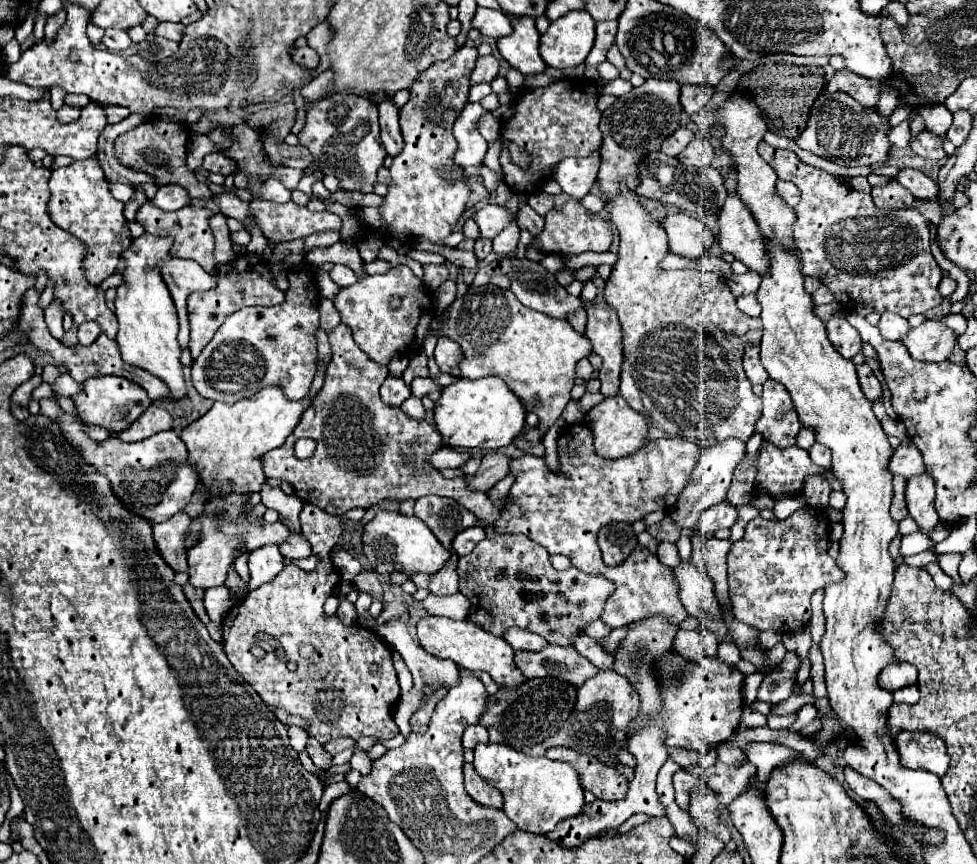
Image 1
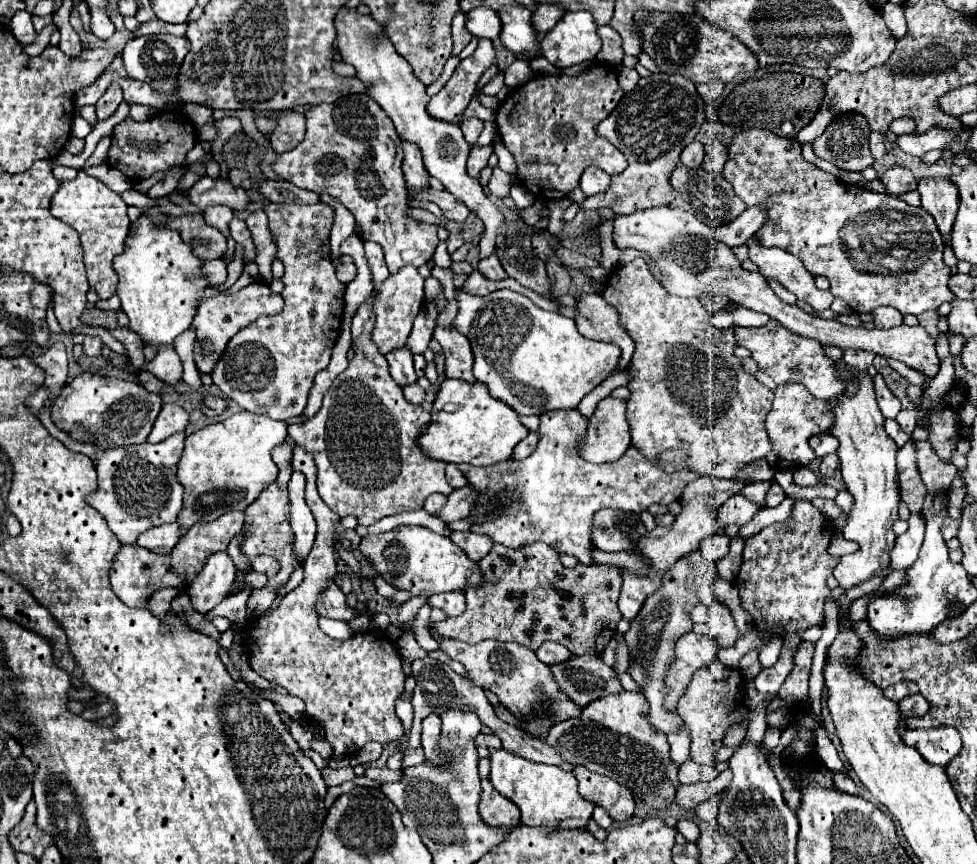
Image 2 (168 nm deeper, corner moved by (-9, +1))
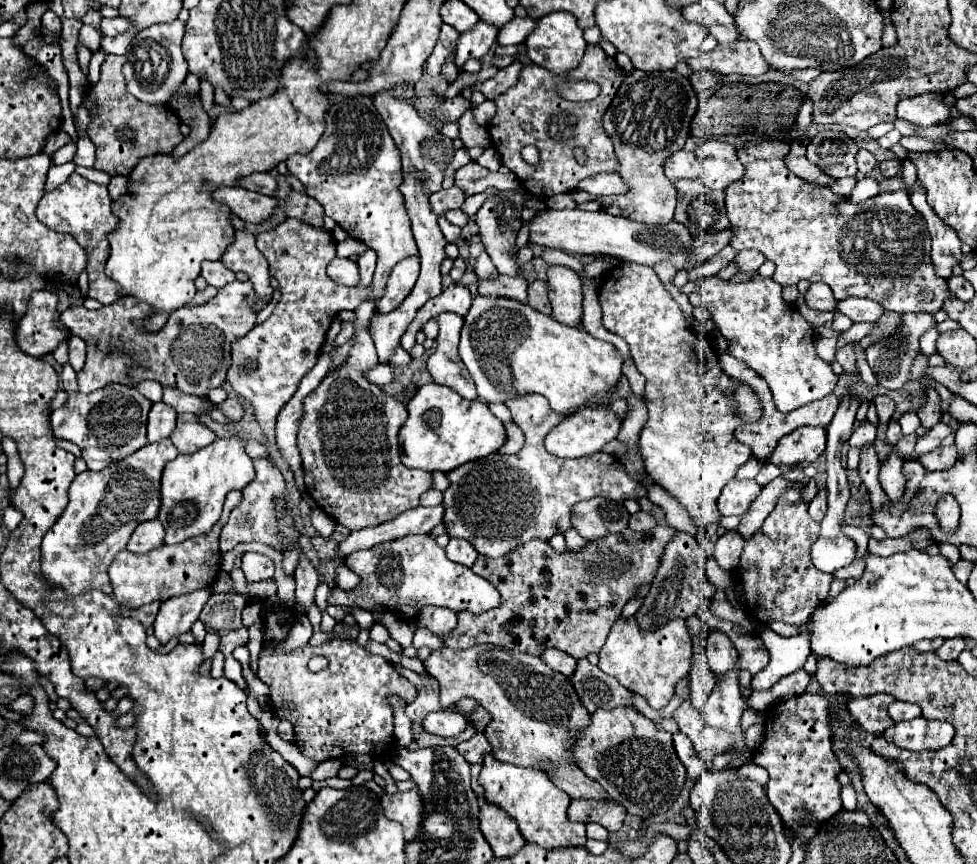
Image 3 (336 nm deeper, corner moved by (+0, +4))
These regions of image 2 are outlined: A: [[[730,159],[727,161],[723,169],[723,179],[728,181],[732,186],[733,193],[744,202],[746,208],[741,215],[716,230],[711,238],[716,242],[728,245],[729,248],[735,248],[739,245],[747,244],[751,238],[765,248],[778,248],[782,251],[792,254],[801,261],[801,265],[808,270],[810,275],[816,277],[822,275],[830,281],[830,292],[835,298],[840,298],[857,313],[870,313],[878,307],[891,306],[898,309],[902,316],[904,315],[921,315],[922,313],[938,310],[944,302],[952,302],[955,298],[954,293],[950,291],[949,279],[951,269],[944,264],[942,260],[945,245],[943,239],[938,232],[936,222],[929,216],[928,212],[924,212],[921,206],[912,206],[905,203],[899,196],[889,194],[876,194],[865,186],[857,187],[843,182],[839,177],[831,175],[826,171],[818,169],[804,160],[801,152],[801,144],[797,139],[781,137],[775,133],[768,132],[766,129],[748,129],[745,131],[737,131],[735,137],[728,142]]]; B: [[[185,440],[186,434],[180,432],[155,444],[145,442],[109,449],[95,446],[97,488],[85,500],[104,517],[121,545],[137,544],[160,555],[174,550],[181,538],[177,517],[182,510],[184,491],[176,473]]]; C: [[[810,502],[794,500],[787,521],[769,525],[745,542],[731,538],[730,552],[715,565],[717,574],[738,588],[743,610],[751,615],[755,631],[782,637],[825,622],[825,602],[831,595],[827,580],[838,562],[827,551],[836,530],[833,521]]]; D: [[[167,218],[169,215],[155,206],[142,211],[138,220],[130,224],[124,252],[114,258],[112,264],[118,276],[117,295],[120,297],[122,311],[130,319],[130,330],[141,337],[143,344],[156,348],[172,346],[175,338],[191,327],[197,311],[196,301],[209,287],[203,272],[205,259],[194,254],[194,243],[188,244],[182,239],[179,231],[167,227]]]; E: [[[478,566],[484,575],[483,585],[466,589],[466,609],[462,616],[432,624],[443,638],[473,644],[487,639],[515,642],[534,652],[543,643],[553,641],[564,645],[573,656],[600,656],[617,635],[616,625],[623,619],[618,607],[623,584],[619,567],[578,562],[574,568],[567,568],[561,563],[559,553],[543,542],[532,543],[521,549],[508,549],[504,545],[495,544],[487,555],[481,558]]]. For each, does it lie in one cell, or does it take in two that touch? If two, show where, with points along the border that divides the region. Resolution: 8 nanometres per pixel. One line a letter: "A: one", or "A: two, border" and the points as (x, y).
A: two, border (746, 207), (762, 207), (766, 214), (766, 219), (753, 233), (753, 237)
B: two, border (176, 522), (157, 524), (154, 527), (148, 528), (137, 538), (135, 543)
C: two, border (744, 542), (741, 564), (733, 579), (734, 581)
D: one
E: one

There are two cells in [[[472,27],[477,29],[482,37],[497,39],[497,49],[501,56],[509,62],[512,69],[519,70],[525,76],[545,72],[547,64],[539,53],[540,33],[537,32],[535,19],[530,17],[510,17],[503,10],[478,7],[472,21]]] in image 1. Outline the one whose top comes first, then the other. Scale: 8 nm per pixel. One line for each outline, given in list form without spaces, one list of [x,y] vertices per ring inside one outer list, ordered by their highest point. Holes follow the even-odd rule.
[[[478,7],[472,21],[472,27],[477,29],[482,37],[501,39],[513,33],[510,16],[503,10]]]
[[[510,17],[513,33],[497,39],[497,49],[509,62],[512,69],[525,76],[545,72],[547,64],[539,53],[540,33],[535,19],[530,17]]]

